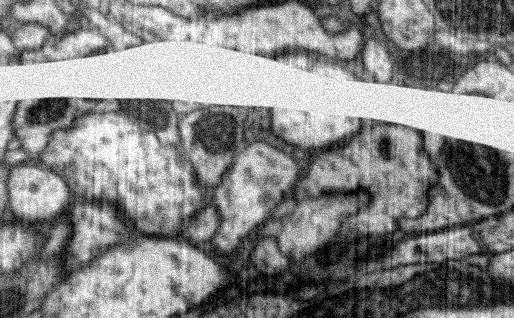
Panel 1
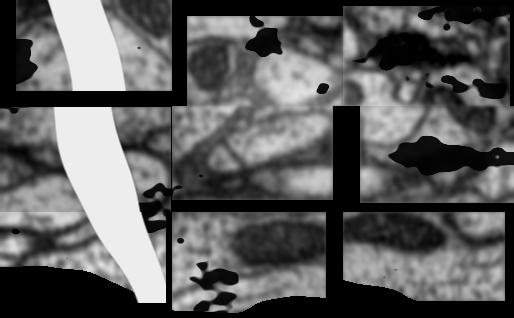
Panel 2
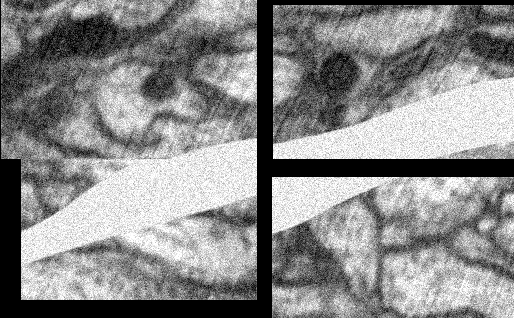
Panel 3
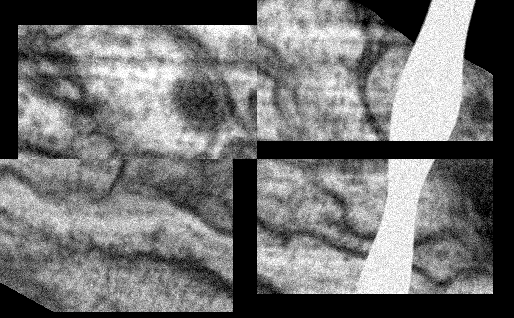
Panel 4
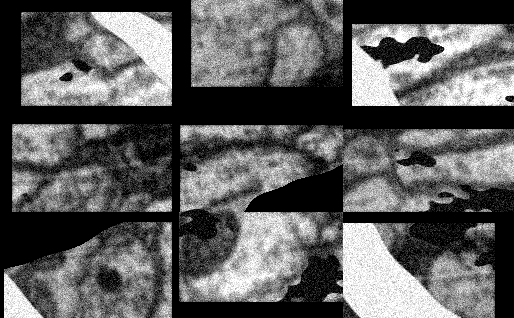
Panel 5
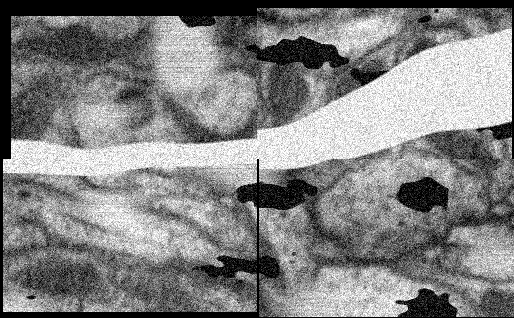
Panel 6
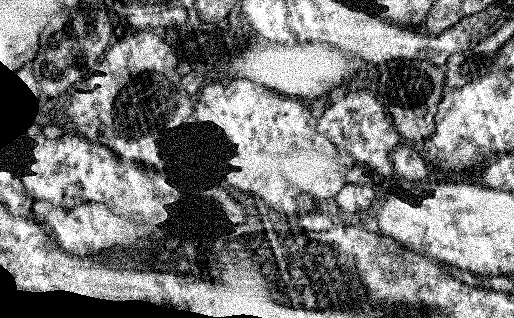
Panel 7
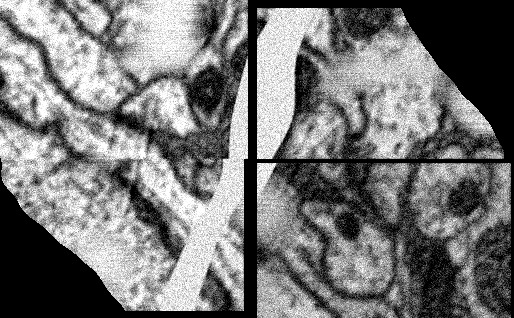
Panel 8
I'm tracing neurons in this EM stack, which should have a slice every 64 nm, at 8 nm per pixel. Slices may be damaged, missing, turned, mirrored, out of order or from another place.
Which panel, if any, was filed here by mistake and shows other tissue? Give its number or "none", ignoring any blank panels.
none

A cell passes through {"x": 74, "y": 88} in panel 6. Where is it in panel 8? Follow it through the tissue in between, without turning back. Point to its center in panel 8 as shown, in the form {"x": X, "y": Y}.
{"x": 393, "y": 295}

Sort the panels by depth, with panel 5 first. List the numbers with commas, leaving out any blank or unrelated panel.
5, 4, 8, 3, 6, 2, 1, 7

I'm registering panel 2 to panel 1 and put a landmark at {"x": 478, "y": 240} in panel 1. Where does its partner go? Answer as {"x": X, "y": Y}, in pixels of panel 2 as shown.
{"x": 464, "y": 180}

